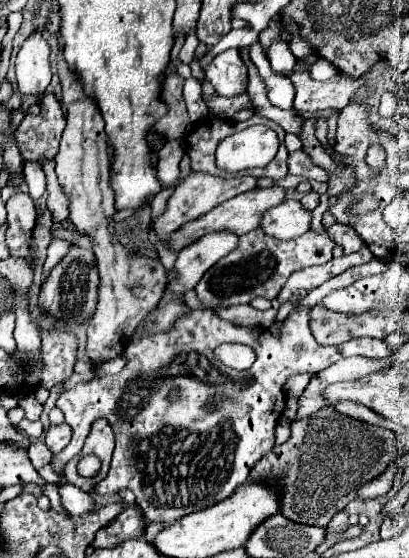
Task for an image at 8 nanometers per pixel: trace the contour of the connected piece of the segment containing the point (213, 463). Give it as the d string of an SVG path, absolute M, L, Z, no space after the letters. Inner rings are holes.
M311 307L293 309L293 311L289 313L289 317L283 321L283 325L281 325L281 329L279 329L277 335L271 333L269 329L261 329L261 327L249 329L249 327L233 325L233 323L229 323L229 321L225 321L225 319L219 319L219 317L217 317L213 311L209 311L209 309L207 309L207 311L191 311L191 315L179 319L179 321L173 325L173 329L171 329L169 333L145 335L145 337L137 339L135 343L131 343L131 345L127 347L127 359L129 359L129 363L127 363L127 367L125 367L119 375L103 375L103 377L97 377L97 375L95 375L91 381L79 383L79 385L75 385L73 389L67 389L65 393L59 395L57 407L63 411L65 421L73 427L73 439L71 439L71 443L69 443L61 453L55 455L55 459L53 459L53 463L51 463L53 469L61 475L61 467L63 467L69 459L73 459L73 457L79 453L79 449L83 447L83 441L85 441L85 437L87 437L89 431L91 431L91 425L93 425L97 419L107 419L109 425L113 425L113 433L115 433L115 453L113 453L113 461L111 461L109 475L95 487L95 493L97 493L97 495L113 495L113 493L119 493L121 489L127 489L127 487L129 487L129 489L135 493L137 505L143 509L145 517L147 517L149 521L163 521L163 523L173 523L173 521L177 521L177 519L181 519L183 515L189 515L189 513L207 509L207 507L215 505L217 501L223 501L223 499L231 497L231 495L235 493L235 489L247 481L251 467L275 445L275 425L277 425L277 421L279 421L279 417L281 417L281 413L283 413L283 407L285 407L283 385L285 385L285 381L287 381L289 375L295 375L295 373L309 373L309 375L315 375L315 373L327 369L329 365L333 365L333 363L337 363L339 359L345 359L345 357L357 357L357 355L359 355L359 357L369 357L369 359L391 359L391 357L393 357L393 351L387 347L385 341L377 341L377 339L369 339L369 337L365 337L365 339L353 339L353 341L347 341L345 345L321 347L321 345L315 341L315 337L311 335L311 329L309 329L309 311L311 311ZM221 343L241 343L241 345L251 347L251 349L255 351L255 355L257 355L255 363L253 363L247 371L237 371L237 369L225 367L225 365L213 355L213 349L215 349L217 345L221 345ZM171 389L177 389L177 397L175 397L175 399L169 399L169 391L171 391ZM209 397L225 397L225 407L221 405L219 411L215 411L215 413L205 413L203 407L205 407L205 403L207 403Z

